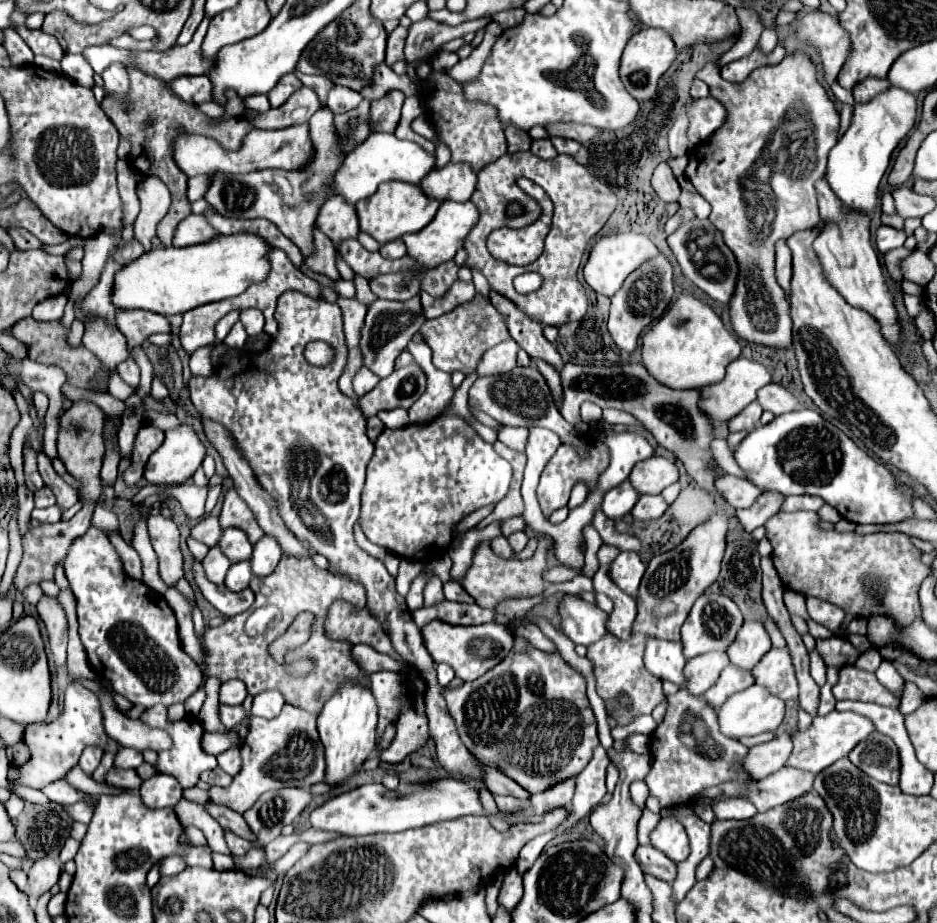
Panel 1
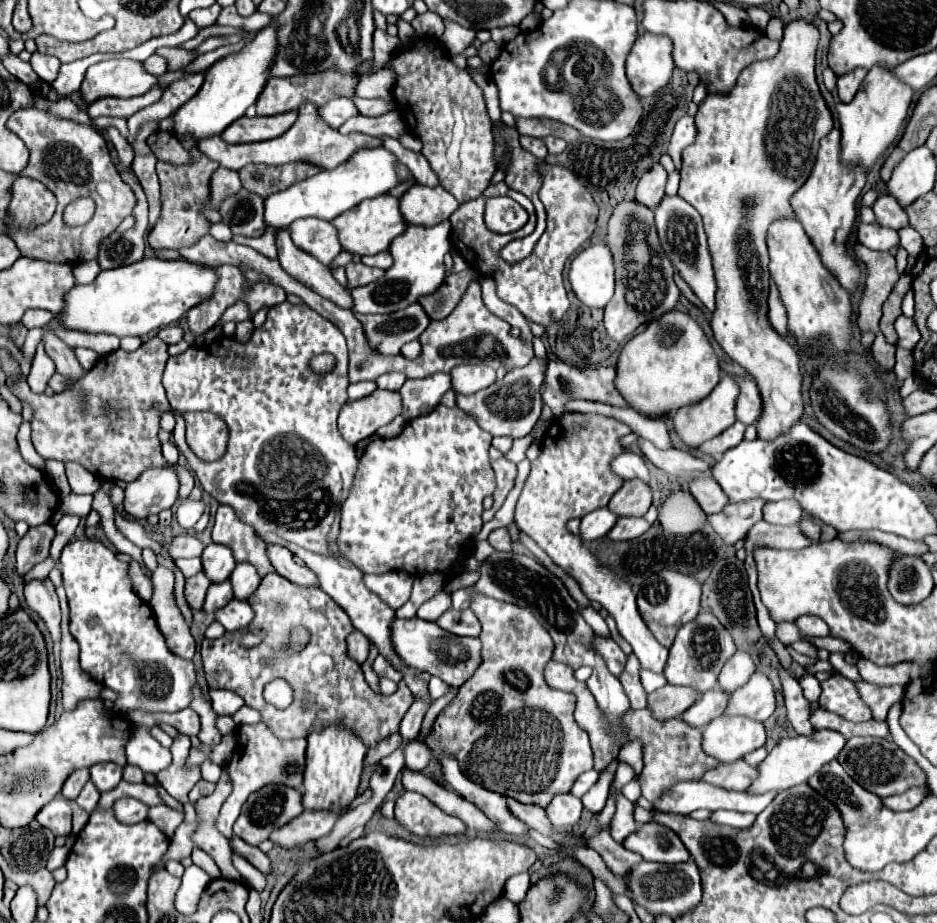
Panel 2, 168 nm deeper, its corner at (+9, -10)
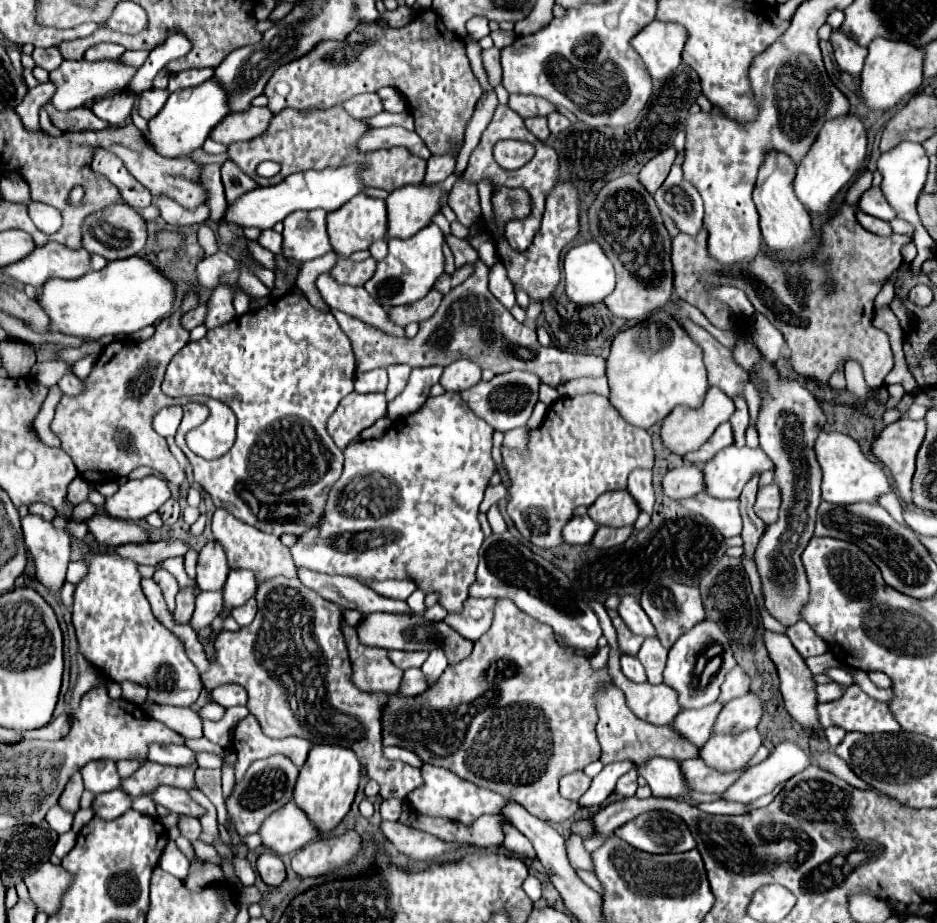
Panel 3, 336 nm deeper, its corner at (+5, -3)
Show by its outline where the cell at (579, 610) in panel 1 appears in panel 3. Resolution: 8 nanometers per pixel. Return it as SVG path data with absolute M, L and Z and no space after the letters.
M622 655L620 657L620 665L622 665L622 673L634 681L634 683L644 683L646 681L646 673L644 673L644 667L642 663L634 657L634 655Z

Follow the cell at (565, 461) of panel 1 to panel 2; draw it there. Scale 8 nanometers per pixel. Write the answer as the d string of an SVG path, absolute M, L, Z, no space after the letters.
M568 412L554 418L542 436L540 456L532 462L532 472L516 502L516 524L552 558L556 566L566 570L580 584L590 600L600 602L608 610L616 620L618 632L638 656L642 668L662 672L668 660L668 650L652 636L644 620L638 616L632 588L624 584L618 574L604 572L594 556L582 546L582 540L566 528L570 518L582 518L596 508L604 508L612 494L624 484L624 480L610 468L610 462L626 452L620 438L628 432L632 430L626 424L600 414Z

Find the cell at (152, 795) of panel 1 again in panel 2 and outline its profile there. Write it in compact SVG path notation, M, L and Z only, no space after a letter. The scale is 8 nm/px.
M120 798L116 800L116 804L112 806L116 820L120 820L122 824L136 824L146 820L148 816L148 806L140 804L140 800L136 798Z

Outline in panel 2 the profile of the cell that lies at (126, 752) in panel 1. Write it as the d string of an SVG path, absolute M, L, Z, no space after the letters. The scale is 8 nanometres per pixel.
M102 762L90 766L90 780L98 788L98 792L108 792L116 788L122 780L122 766L112 762Z

